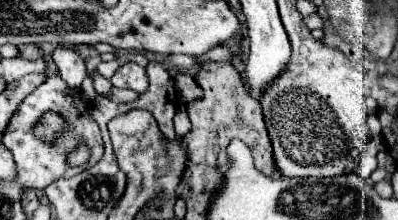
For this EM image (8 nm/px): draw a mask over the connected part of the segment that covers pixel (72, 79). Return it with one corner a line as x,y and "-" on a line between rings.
58,46
52,52
52,60
54,60
60,76
66,80
66,84
70,88
80,88
82,80
88,74
86,66
84,66
84,60
72,48
64,48
64,46

